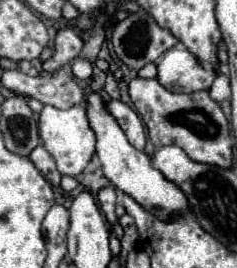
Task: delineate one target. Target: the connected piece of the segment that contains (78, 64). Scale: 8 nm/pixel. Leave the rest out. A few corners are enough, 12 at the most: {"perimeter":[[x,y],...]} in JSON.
{"perimeter":[[75,59],[72,72],[79,79],[93,73],[93,65],[87,59]]}

